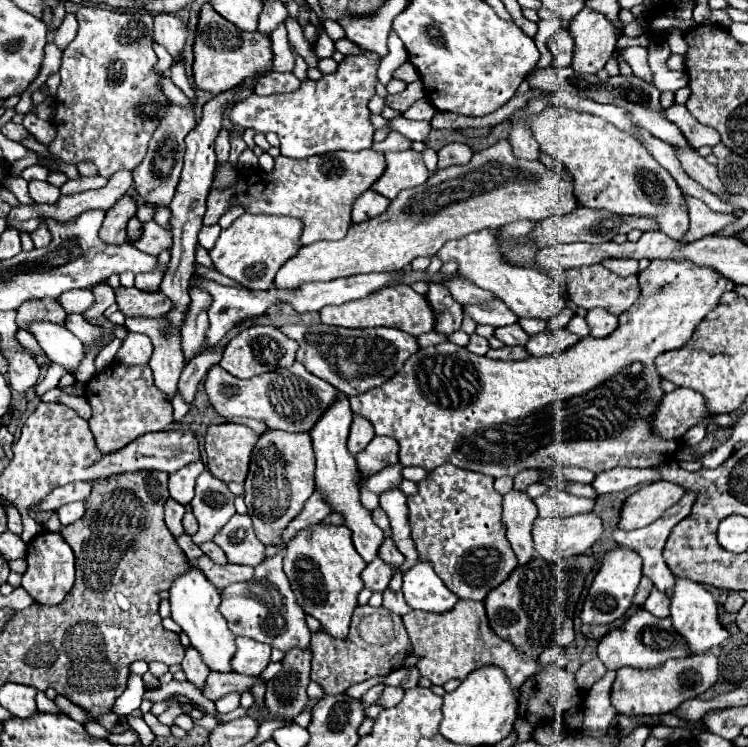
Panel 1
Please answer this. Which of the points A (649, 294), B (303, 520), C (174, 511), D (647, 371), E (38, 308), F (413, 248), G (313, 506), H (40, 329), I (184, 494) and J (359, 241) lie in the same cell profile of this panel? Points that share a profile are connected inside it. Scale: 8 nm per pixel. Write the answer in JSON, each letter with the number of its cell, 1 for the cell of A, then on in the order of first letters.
{"A":1,"B":2,"C":3,"D":1,"E":4,"F":5,"G":2,"H":6,"I":7,"J":5}

